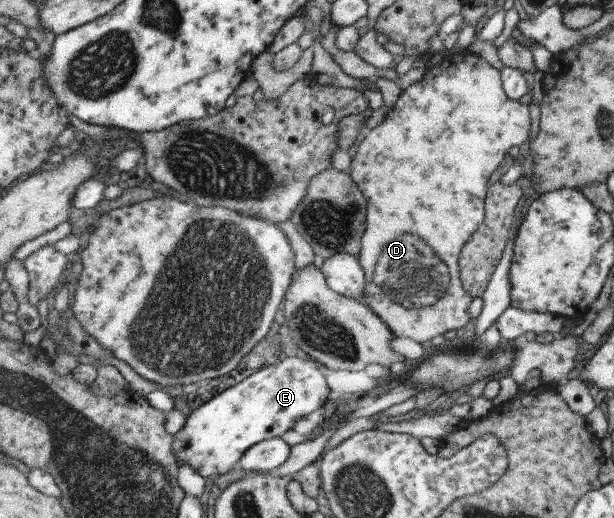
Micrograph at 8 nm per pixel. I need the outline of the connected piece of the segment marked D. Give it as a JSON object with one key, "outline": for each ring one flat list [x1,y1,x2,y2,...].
{"outline":[[470,52,452,54,444,58,432,68,426,69,426,74,421,81,410,85,404,90,398,102,390,110,389,115,382,124,371,130,369,135,360,144,357,155,354,157,351,175,354,177,360,190,364,191,368,198,369,215,368,230,363,238,363,251,360,256,364,270,367,272,368,284,366,286,366,303,373,308,389,325,398,336,406,336,418,340,425,346,430,341,444,337,450,330,457,330,460,334,469,333,476,323,475,318,470,318,470,308,474,304,474,296,466,290,461,275,461,254,466,244,473,239,476,231,484,224,487,217,487,200,490,192,490,176,504,160,506,152,512,146,522,147,522,142,528,138,530,130,530,110,526,102,522,100,510,100,504,94,500,84,500,72,490,66,488,57,476,55]]}

